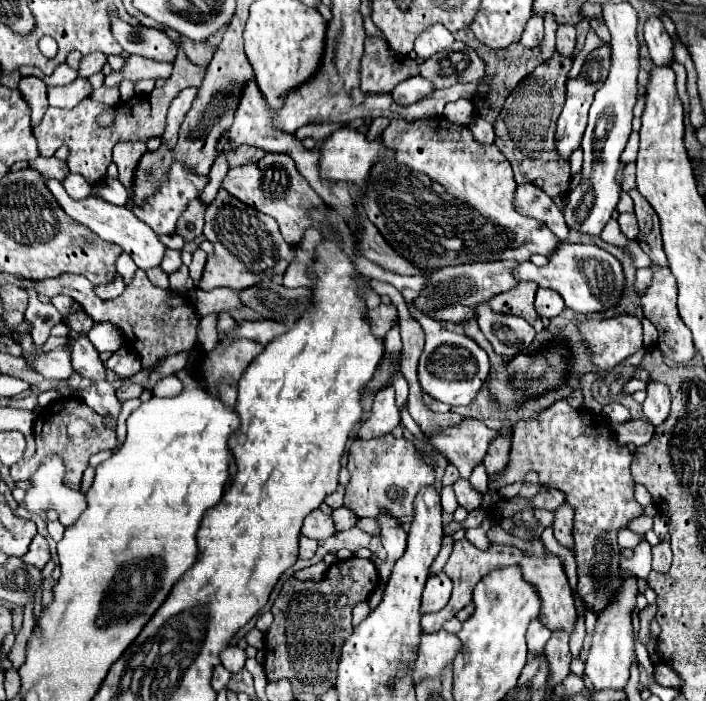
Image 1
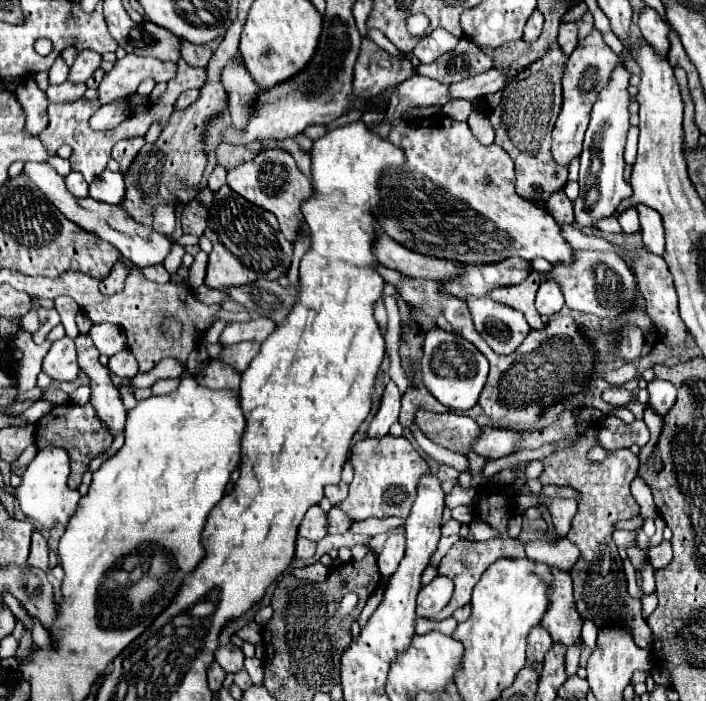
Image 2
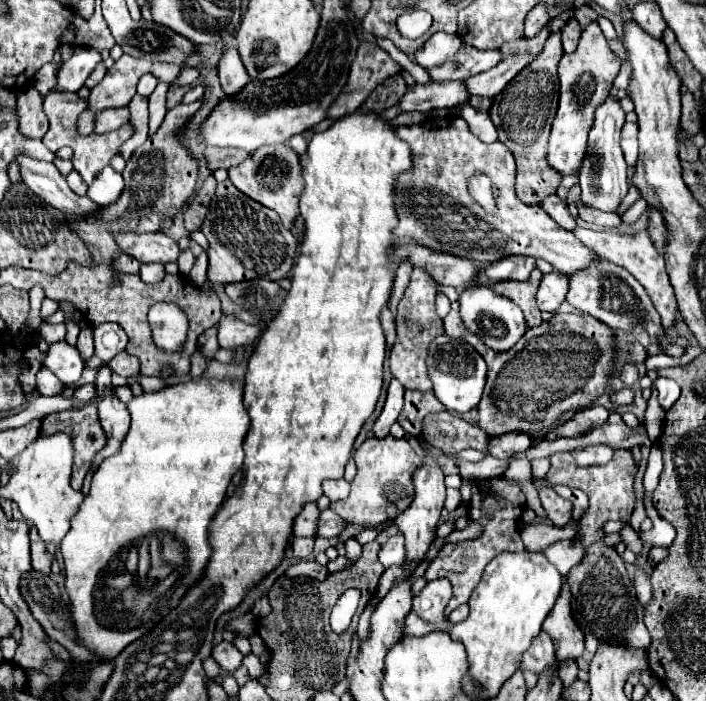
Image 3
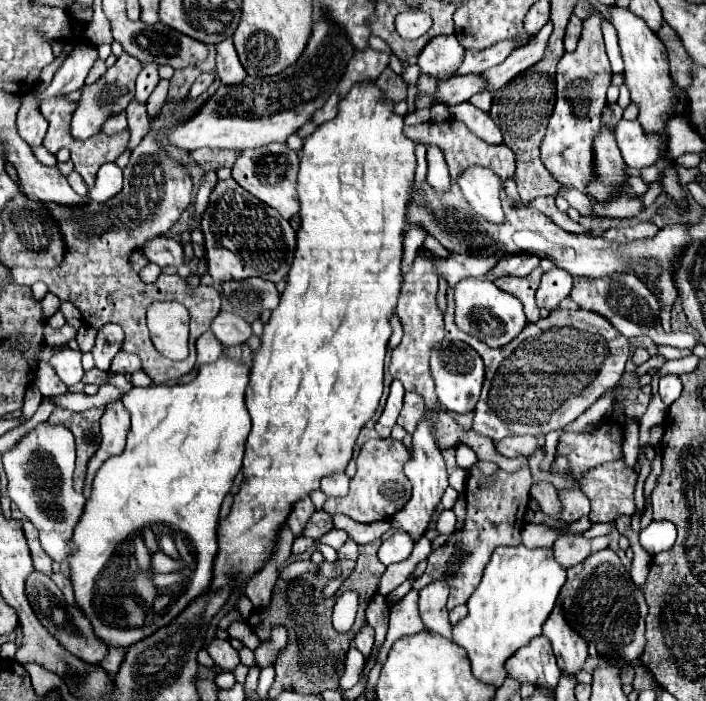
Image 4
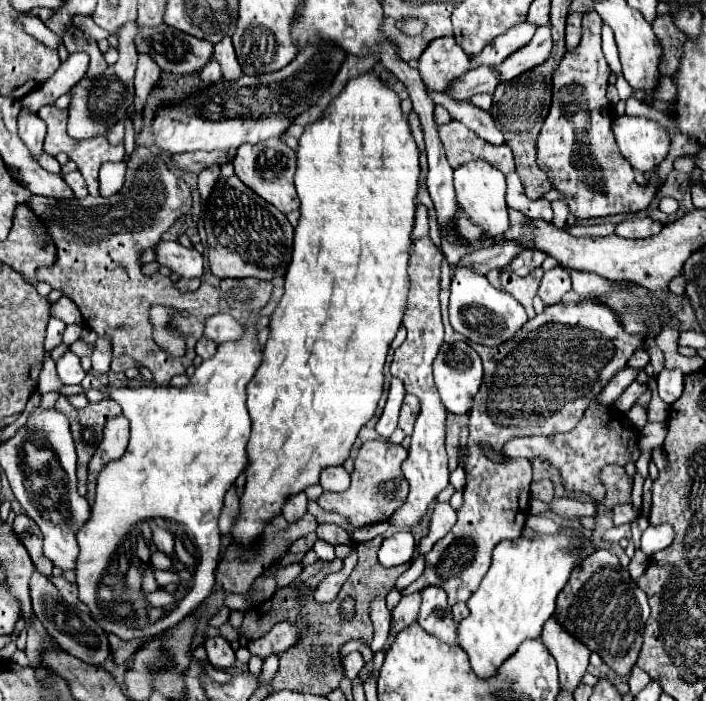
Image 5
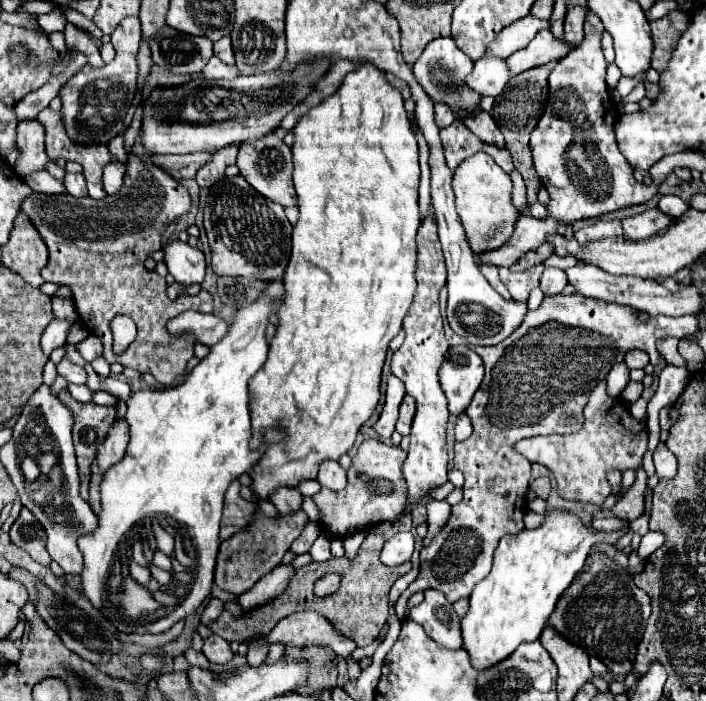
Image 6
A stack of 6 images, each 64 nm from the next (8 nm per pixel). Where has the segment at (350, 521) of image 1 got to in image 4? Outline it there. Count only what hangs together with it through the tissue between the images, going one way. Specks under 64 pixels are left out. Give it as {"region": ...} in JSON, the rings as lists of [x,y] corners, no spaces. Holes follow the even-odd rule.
{"region":[[[318,510],[318,512],[312,516],[312,520],[308,522],[308,528],[304,530],[304,536],[308,534],[310,538],[320,540],[320,538],[322,538],[324,534],[328,534],[332,528],[334,528],[334,526],[332,526],[332,514],[328,514],[328,512],[324,512],[324,510]]]}

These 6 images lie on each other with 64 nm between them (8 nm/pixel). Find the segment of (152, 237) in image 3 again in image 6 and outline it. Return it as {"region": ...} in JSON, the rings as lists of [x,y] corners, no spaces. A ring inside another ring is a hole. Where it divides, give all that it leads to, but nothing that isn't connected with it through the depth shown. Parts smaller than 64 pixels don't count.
{"region":[[[174,240],[166,244],[162,252],[164,252],[164,264],[168,266],[168,272],[174,276],[176,282],[188,286],[204,280],[206,262],[204,262],[204,254],[198,248]]]}

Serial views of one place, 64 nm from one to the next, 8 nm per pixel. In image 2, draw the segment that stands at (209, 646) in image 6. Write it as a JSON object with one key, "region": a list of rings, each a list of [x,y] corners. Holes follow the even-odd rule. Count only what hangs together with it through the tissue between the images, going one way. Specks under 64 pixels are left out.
{"region":[[[228,644],[228,646],[220,646],[216,650],[216,662],[226,670],[226,672],[238,672],[242,670],[242,662],[244,662],[244,654],[238,646]]]}

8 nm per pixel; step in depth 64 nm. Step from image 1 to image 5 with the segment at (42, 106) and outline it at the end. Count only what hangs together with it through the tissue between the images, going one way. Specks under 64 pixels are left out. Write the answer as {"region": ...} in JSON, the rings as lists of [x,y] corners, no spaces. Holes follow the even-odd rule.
{"region":[[[22,110],[18,116],[18,134],[28,146],[28,150],[32,152],[32,156],[38,158],[42,152],[44,136],[46,136],[46,124],[38,118],[38,114]]]}

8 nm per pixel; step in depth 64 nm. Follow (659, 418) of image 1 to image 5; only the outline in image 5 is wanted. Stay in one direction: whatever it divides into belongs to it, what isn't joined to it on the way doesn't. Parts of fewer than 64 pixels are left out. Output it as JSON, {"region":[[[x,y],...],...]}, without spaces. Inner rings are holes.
{"region":[[[662,370],[658,376],[658,394],[666,404],[672,404],[682,394],[684,382],[680,370]]]}

